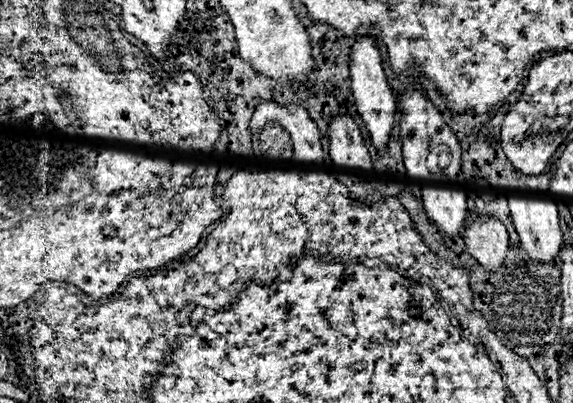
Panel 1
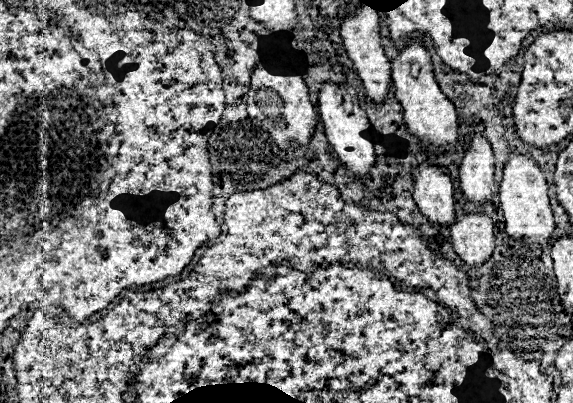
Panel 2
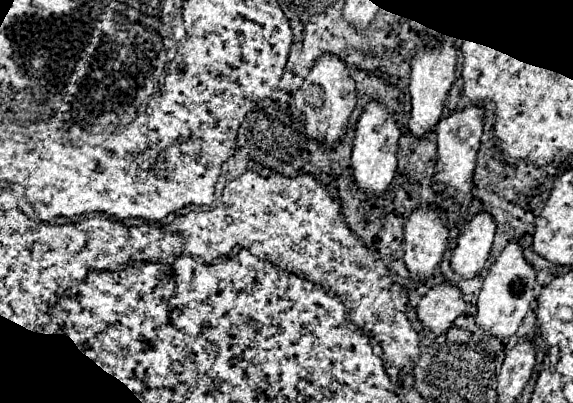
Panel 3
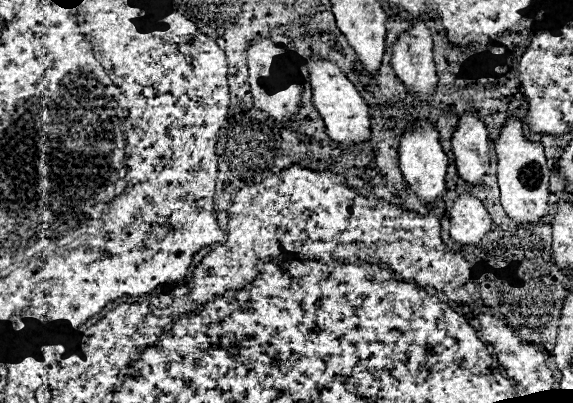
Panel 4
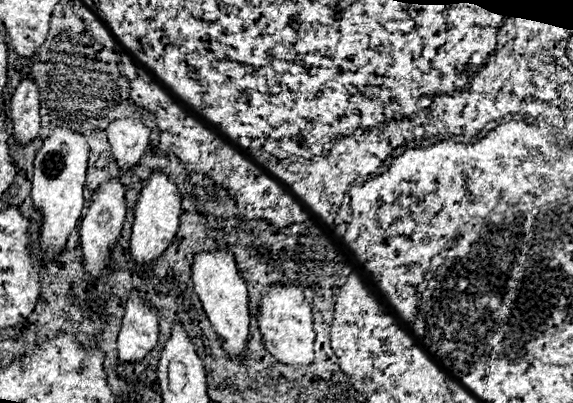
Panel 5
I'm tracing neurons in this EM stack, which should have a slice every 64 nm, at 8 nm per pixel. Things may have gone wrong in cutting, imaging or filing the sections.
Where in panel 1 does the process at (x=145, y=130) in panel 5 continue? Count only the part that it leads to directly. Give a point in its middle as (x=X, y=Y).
(x=488, y=242)

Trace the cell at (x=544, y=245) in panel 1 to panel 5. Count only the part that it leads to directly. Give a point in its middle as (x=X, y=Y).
(x=59, y=168)

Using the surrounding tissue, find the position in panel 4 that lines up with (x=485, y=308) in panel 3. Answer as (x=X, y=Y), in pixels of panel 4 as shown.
(x=512, y=210)

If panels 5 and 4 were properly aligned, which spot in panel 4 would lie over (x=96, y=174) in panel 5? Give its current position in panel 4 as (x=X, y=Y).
(x=488, y=175)

